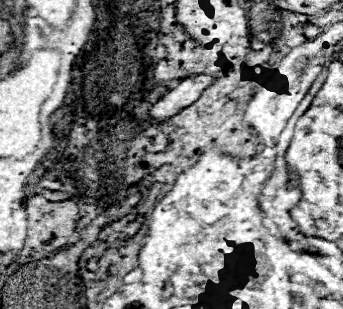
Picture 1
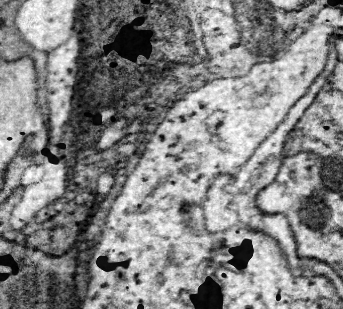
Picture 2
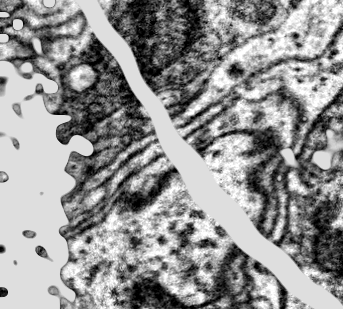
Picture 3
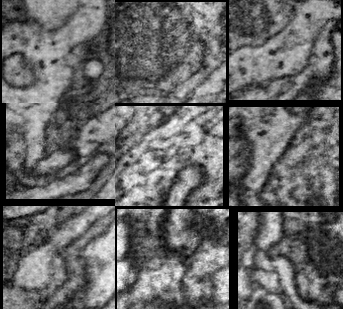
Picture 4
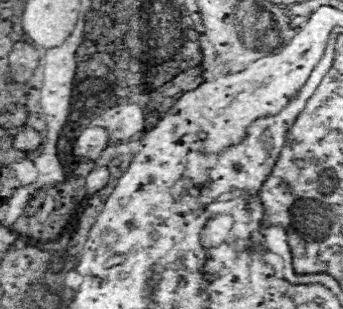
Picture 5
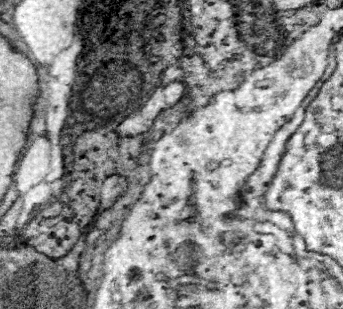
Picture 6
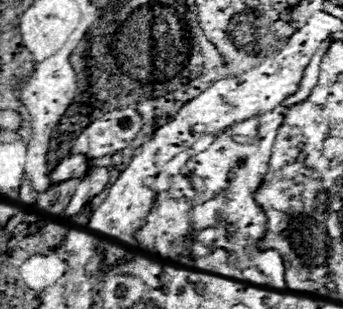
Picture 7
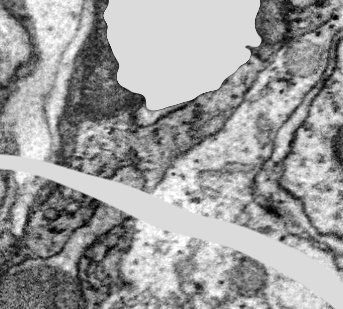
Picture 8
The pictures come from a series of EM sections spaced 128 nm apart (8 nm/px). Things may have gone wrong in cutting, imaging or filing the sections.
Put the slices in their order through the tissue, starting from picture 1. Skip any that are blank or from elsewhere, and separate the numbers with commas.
1, 8, 6, 2, 5, 7, 4, 3

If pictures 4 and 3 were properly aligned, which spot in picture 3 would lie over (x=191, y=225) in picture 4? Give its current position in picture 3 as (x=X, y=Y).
(x=178, y=231)

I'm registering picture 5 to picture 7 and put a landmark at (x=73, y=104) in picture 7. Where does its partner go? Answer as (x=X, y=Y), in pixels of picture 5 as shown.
(x=75, y=96)

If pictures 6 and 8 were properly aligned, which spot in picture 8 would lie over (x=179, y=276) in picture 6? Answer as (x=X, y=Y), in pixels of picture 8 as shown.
(x=175, y=285)

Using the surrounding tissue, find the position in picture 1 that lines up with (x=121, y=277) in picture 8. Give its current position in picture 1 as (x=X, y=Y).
(x=126, y=266)

